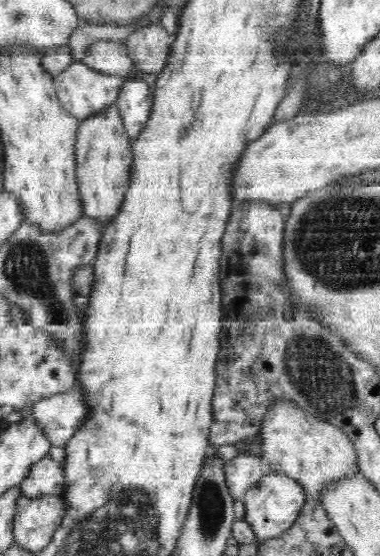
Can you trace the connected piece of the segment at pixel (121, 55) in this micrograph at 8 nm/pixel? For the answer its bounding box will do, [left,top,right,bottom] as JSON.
[83,42,136,78]

